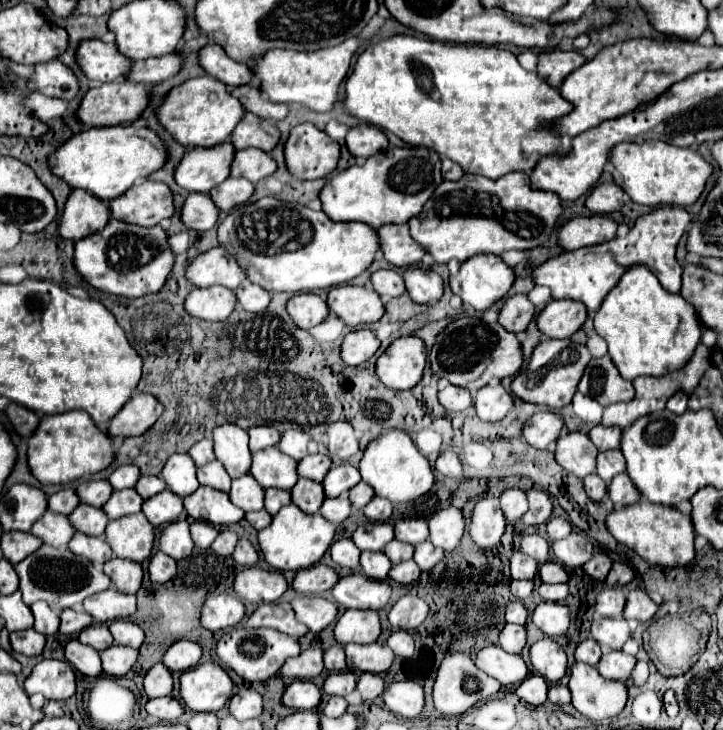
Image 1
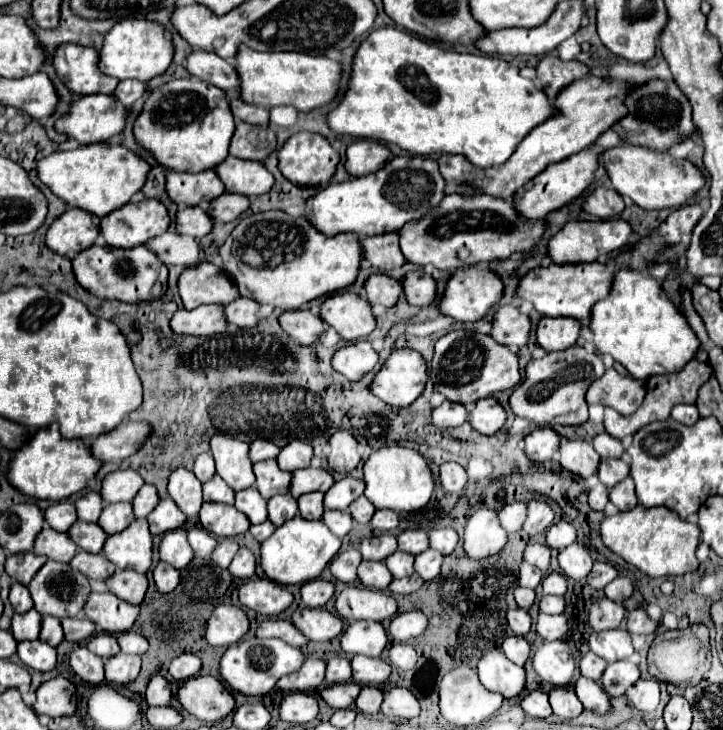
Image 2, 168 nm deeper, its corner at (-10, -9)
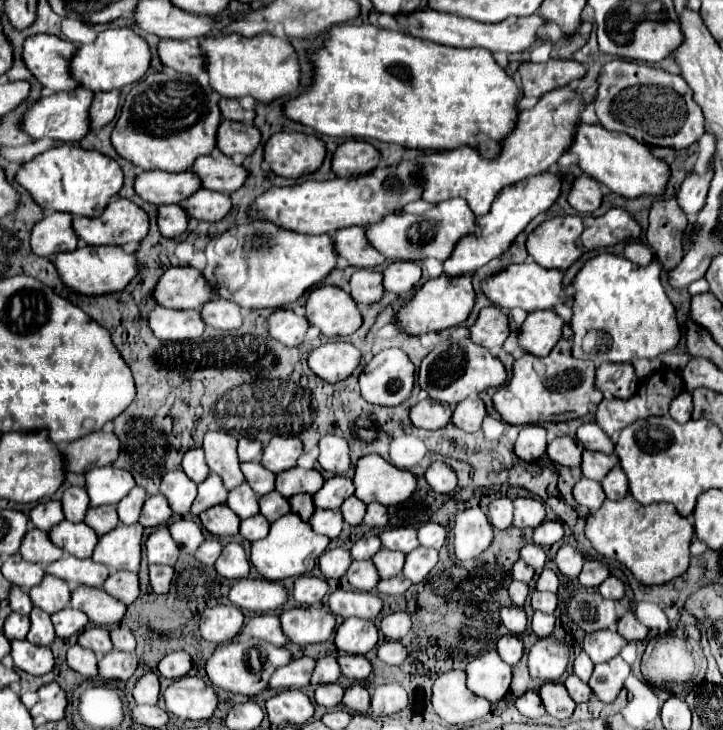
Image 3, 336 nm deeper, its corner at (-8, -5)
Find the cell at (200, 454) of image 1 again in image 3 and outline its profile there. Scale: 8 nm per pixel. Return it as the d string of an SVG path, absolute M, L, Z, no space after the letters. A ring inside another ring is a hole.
M202 448L188 450L188 454L184 454L182 468L184 468L184 472L188 474L190 480L194 480L196 484L200 484L206 478L206 474L210 472L210 468L208 468L208 464L204 460L204 450Z

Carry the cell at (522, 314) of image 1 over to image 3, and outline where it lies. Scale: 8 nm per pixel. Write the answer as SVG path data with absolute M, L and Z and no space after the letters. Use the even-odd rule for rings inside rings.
M488 306L480 310L480 316L476 324L470 328L470 338L488 348L488 350L500 350L506 338L510 336L510 324L508 324L508 314L502 312L498 306Z

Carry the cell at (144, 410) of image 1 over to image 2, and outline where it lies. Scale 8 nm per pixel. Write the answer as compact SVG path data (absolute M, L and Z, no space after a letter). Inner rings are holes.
M124 420L110 434L102 434L96 440L90 440L88 446L94 458L100 462L124 460L140 450L140 446L144 444L150 432L152 432L152 426L148 422Z

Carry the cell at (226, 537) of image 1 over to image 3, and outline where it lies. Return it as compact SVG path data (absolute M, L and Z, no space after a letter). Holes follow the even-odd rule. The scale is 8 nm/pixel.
M208 538L208 540L202 542L202 546L196 550L194 556L196 556L202 564L214 564L214 562L218 560L218 556L222 554L222 548L224 548L222 540L218 540L218 538Z

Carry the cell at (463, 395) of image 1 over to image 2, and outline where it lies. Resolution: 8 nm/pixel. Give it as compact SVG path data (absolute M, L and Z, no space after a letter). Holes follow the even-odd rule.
M444 400L438 408L432 410L432 424L436 428L454 428L454 426L460 426L464 424L468 418L468 412L462 404L456 404L456 402L450 402L450 400Z

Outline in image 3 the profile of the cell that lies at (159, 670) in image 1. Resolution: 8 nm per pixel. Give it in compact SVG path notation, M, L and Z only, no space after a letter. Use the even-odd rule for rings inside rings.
M146 672L136 688L134 688L134 700L136 704L156 704L158 702L158 696L160 696L160 682L158 682L158 676L154 672Z

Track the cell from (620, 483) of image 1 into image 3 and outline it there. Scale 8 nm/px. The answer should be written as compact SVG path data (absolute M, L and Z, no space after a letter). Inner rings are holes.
M614 466L602 480L602 488L608 500L620 500L628 494L628 478L620 466Z

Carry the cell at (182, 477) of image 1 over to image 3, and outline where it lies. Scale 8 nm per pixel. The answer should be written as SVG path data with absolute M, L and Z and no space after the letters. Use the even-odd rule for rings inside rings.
M170 470L162 478L160 492L166 496L172 510L180 516L188 514L196 498L196 484L184 474L184 470Z

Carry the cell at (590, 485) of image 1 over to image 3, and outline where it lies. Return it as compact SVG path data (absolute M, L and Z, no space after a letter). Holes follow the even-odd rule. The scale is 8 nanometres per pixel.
M582 478L576 486L574 486L574 498L578 504L586 506L588 510L598 510L604 500L606 500L606 494L602 490L602 484L600 482L594 482L594 480L588 480L588 478Z

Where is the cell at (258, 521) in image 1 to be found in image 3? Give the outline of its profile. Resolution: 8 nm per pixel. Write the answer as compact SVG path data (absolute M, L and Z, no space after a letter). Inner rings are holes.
M262 514L240 522L240 534L250 542L264 538L268 534L268 528L270 528L270 522Z

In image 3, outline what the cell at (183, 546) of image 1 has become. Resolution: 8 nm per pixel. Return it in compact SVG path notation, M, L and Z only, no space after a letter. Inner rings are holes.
M168 526L156 528L146 540L146 556L150 564L170 564L174 566L180 554L178 542L172 538Z

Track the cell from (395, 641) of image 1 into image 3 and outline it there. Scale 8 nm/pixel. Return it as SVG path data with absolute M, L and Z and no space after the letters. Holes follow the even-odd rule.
M388 640L378 648L378 658L384 664L402 664L408 658L408 650L402 646L402 642Z

